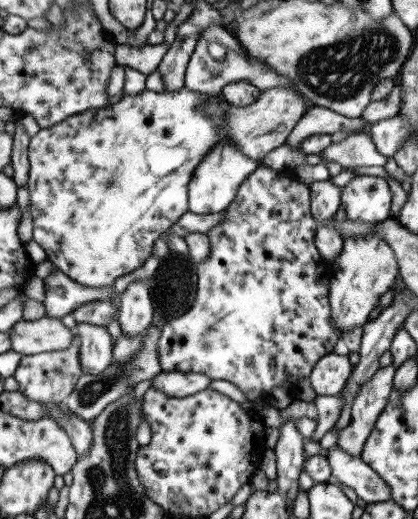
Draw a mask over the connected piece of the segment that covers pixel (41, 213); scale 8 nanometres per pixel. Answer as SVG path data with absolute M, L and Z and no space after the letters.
M184 87L171 93L149 92L149 90L143 90L143 92L134 95L125 93L111 106L92 108L80 113L74 113L60 120L56 125L39 129L34 136L31 136L29 147L27 148L27 160L29 162L26 182L29 194L28 208L32 220L32 238L44 250L45 259L51 261L57 269L66 274L70 278L69 280L73 280L76 284L87 286L87 288L95 288L95 290L113 287L118 276L139 268L145 262L145 258L152 254L153 241L162 232L165 232L182 214L188 211L185 207L185 188L192 177L192 172L197 163L203 160L207 154L211 154L211 148L215 144L229 142L229 144L237 146L237 150L245 158L255 161L258 165L269 151L285 144L291 129L304 115L304 106L306 105L299 95L293 93L291 89L273 87L261 91L255 102L247 106L233 106L226 102L222 106L224 108L224 122L222 124L214 124L208 118L208 114L206 114L209 97L210 95L195 93Z

